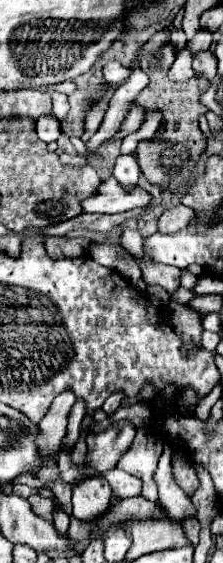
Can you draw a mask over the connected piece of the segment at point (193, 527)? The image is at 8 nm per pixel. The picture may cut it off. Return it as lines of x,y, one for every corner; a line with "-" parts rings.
186,519
184,523
182,523
182,527
184,527
184,531
186,531
186,537
188,537
188,541
196,547
198,545
198,535
200,535
200,523
196,521
196,519

